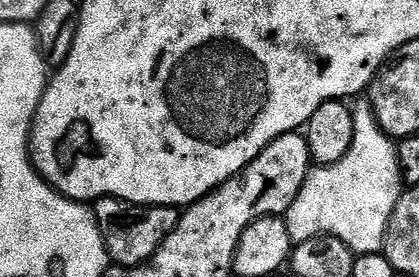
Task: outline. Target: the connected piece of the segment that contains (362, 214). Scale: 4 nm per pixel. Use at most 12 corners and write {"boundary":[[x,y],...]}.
{"boundary":[[371,107],[286,213],[294,242],[384,246],[402,181]]}

